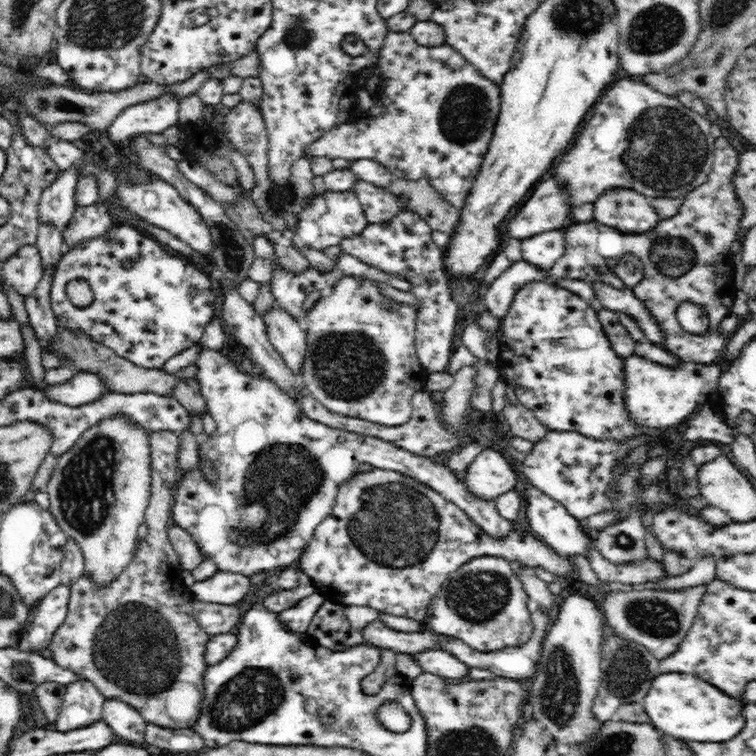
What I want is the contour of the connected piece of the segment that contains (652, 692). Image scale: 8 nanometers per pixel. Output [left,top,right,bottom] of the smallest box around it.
[642,673,746,743]

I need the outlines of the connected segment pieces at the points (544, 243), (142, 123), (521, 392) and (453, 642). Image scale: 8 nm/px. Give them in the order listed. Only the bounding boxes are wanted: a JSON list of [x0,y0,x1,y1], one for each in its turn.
[[521,229,565,271],[108,92,179,141],[496,281,646,440],[441,603,549,680]]

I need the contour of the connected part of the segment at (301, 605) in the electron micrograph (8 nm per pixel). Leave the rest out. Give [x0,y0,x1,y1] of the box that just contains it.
[277,592,325,635]

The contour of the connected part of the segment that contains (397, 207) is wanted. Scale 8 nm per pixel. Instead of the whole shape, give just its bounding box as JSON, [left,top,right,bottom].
[351,177,405,225]

